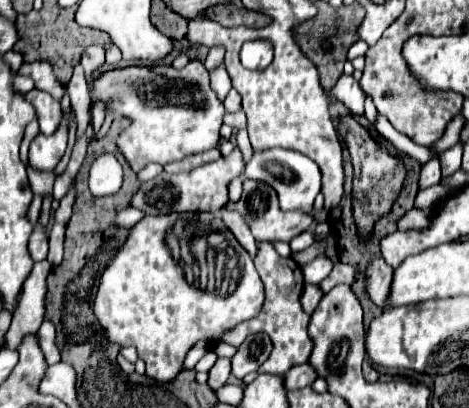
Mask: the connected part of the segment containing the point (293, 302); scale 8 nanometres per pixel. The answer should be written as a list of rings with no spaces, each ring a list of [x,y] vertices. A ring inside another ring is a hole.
[[[261,242],[259,254],[255,258],[255,268],[263,280],[265,286],[265,304],[259,316],[239,324],[233,328],[233,332],[225,334],[227,344],[241,344],[249,334],[255,332],[265,332],[269,334],[273,342],[273,352],[267,358],[267,362],[259,368],[259,372],[273,372],[273,374],[283,374],[291,366],[303,364],[309,360],[311,350],[313,350],[313,340],[307,334],[307,324],[309,324],[309,314],[305,314],[299,298],[303,292],[303,272],[299,264],[293,258],[281,258],[271,242]]]

